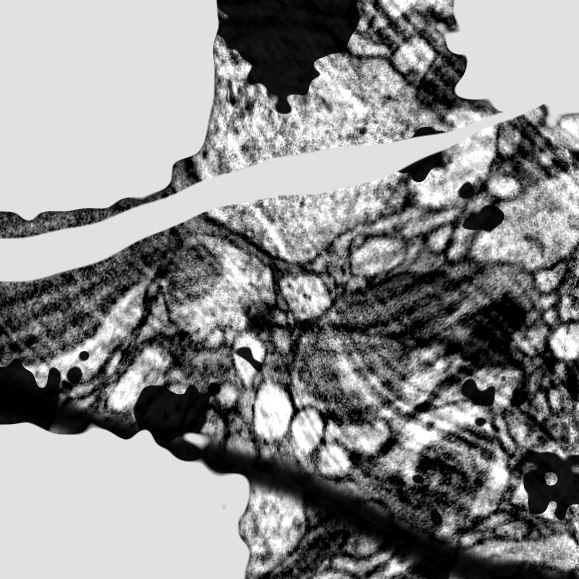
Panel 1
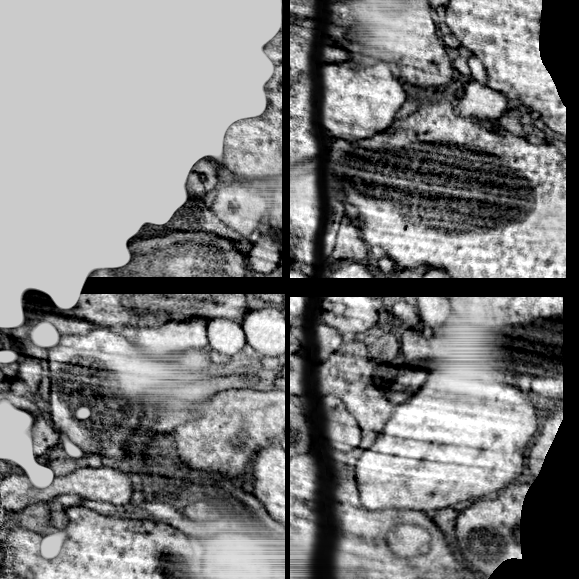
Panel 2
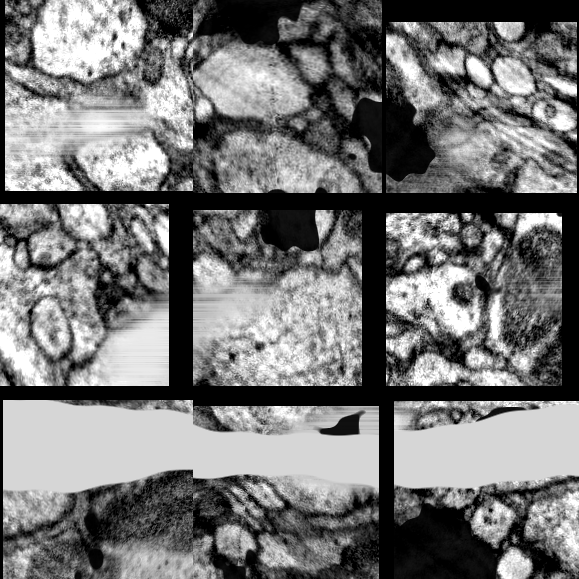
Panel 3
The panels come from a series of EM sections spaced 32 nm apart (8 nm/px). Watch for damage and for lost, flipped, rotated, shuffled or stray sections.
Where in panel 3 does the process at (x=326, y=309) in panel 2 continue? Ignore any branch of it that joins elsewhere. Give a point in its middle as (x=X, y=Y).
(x=83, y=215)

